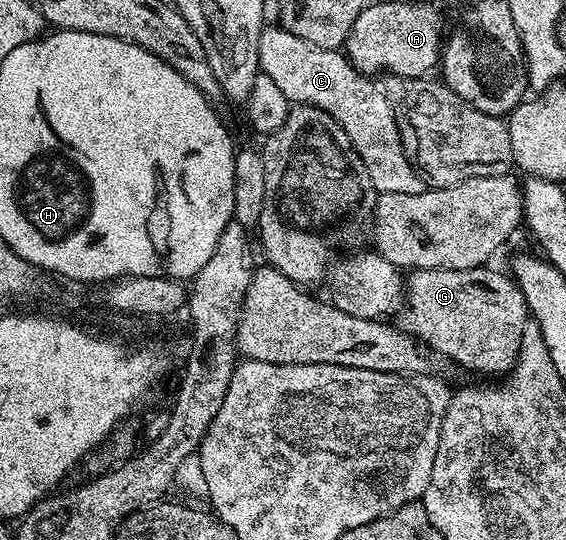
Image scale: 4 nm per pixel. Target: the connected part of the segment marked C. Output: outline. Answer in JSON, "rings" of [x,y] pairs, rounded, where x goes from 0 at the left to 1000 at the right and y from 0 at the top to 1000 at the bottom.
{"rings":[[[475,44],[458,74],[456,119],[459,135],[486,148],[512,193],[555,196],[601,230],[641,296],[641,311],[648,311],[648,326],[655,326],[659,352],[668,361],[691,356],[739,359],[753,352],[751,337],[716,287],[698,207],[678,165],[668,154],[664,159],[657,143],[636,137],[602,93],[564,89],[498,56],[495,46]]]}

